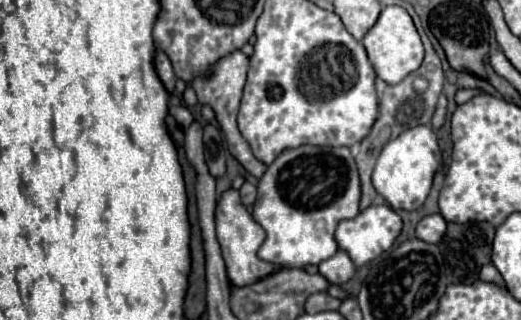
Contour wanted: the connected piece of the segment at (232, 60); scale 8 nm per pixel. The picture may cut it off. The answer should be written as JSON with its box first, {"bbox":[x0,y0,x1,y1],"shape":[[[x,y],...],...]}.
{"bbox":[191,50,267,178],"shape":[[[235,50],[233,54],[221,58],[221,62],[217,62],[213,68],[211,68],[211,76],[209,78],[195,78],[191,82],[193,90],[197,92],[197,100],[199,104],[207,104],[213,108],[215,116],[217,116],[217,122],[229,142],[229,152],[243,164],[243,168],[253,174],[255,178],[261,178],[263,172],[267,170],[267,166],[257,160],[247,144],[247,140],[241,136],[239,128],[237,128],[237,110],[239,110],[239,100],[241,100],[241,92],[243,92],[243,84],[245,84],[245,74],[247,74],[247,68],[249,68],[249,60],[247,56],[241,52],[241,50]]]}

